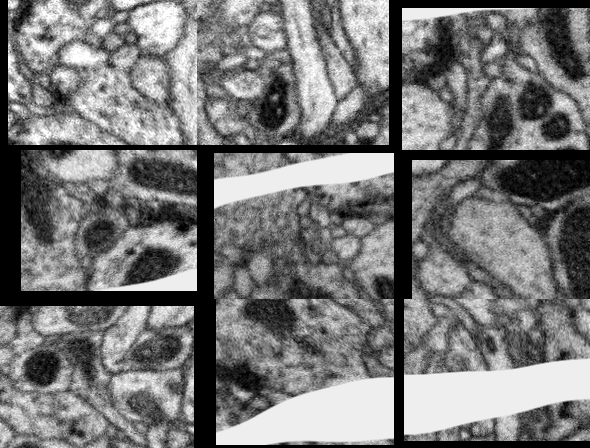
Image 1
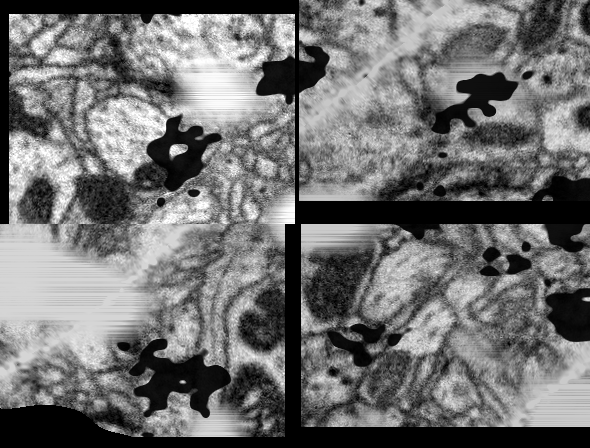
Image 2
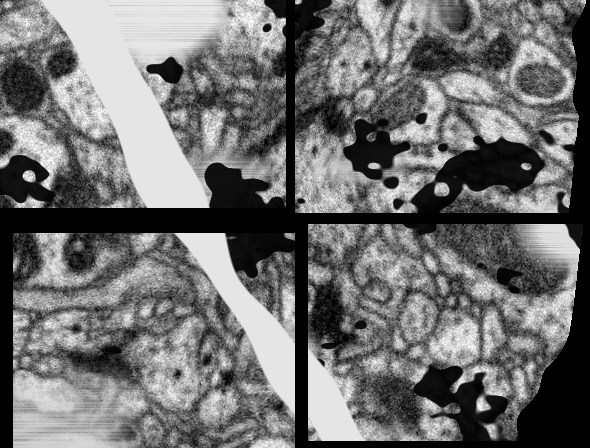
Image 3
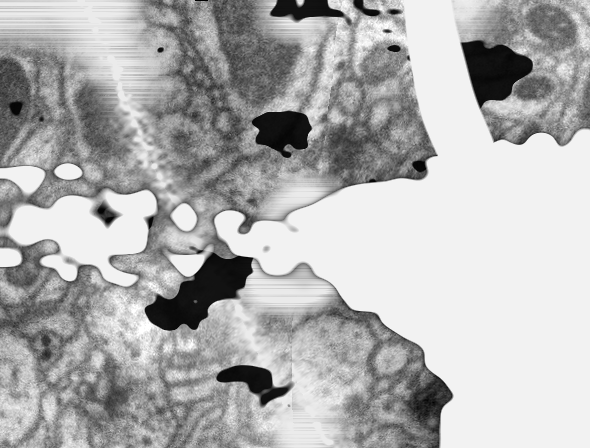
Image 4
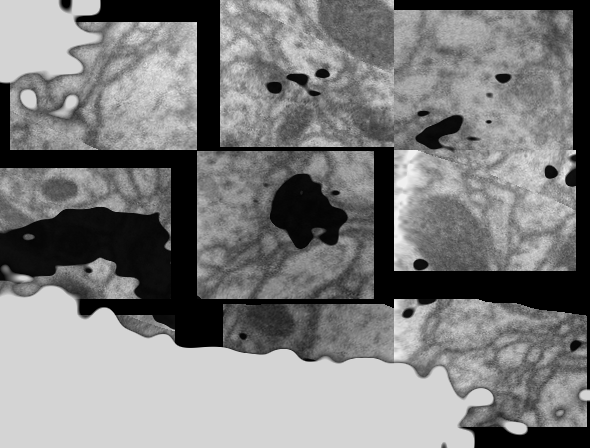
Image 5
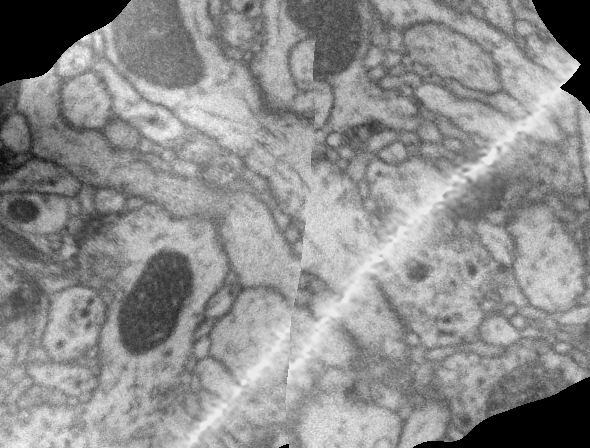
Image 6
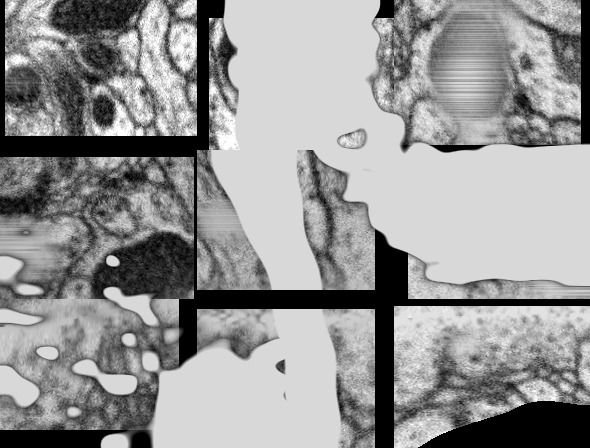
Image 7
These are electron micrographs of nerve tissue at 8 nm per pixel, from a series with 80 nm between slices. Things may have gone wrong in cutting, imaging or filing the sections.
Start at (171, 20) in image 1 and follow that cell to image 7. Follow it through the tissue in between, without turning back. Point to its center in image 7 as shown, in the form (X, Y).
(428, 0)

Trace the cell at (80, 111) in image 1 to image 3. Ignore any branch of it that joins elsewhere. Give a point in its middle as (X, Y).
(379, 262)

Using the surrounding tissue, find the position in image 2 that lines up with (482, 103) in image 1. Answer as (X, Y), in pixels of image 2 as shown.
(60, 103)

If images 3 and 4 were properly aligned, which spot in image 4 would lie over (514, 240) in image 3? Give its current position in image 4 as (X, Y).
(258, 8)

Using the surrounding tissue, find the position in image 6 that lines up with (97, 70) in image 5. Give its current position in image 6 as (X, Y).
(276, 234)

